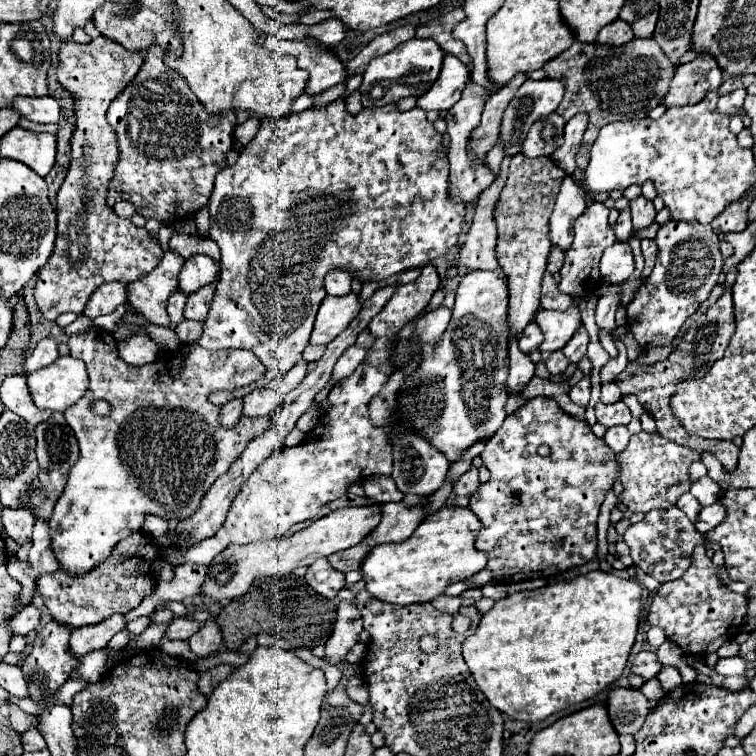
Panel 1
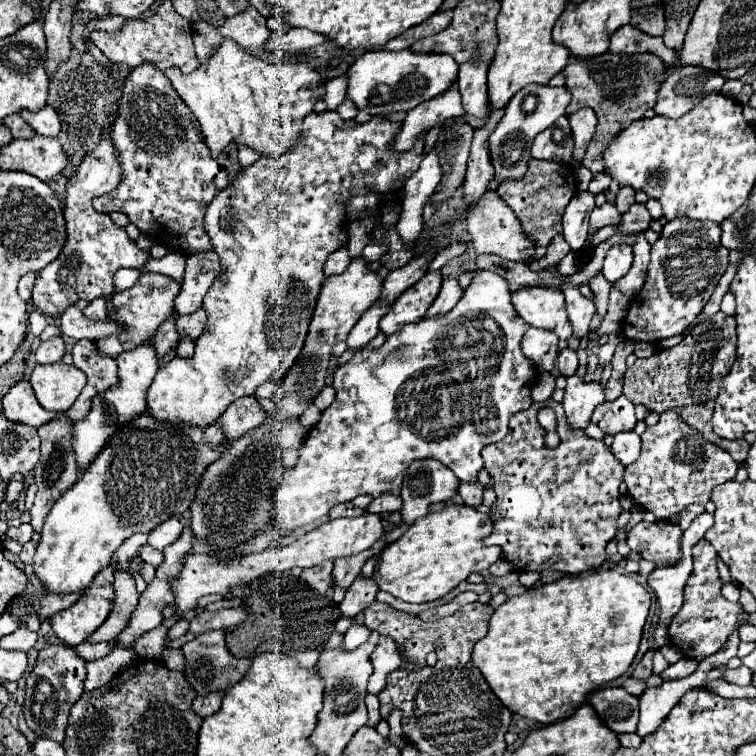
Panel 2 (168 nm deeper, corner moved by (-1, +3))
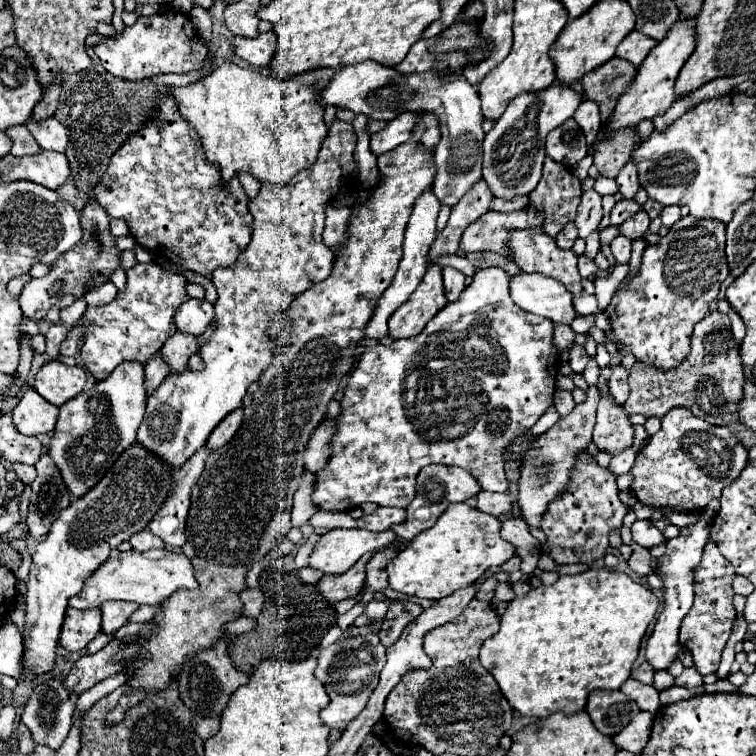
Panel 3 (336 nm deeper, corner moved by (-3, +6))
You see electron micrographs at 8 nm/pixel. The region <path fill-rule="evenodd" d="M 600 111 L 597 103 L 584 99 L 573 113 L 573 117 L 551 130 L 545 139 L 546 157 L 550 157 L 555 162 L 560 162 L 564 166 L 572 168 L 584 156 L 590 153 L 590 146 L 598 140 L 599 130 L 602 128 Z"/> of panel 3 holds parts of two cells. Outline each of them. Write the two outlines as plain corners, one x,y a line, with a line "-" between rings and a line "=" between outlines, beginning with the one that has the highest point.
584,99
573,113
573,119
580,126
588,147
593,145
598,140
599,130
602,128
597,103
=
569,118
551,130
545,139
546,157
572,168
590,153
584,134
575,119

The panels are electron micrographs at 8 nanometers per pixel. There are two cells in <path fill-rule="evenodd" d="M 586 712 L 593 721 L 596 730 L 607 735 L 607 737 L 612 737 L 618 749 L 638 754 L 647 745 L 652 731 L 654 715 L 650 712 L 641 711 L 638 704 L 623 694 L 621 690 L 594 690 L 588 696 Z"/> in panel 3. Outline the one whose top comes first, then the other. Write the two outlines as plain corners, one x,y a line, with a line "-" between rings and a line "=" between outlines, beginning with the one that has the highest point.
598,689
589,694
586,712
599,733
615,737
641,710
638,704
621,690
=
641,711
639,715
635,716
635,719
631,720
630,724
627,724
627,727
623,731
615,734
612,740
618,749
628,750
628,752
638,754
647,745
652,731
653,721
653,713

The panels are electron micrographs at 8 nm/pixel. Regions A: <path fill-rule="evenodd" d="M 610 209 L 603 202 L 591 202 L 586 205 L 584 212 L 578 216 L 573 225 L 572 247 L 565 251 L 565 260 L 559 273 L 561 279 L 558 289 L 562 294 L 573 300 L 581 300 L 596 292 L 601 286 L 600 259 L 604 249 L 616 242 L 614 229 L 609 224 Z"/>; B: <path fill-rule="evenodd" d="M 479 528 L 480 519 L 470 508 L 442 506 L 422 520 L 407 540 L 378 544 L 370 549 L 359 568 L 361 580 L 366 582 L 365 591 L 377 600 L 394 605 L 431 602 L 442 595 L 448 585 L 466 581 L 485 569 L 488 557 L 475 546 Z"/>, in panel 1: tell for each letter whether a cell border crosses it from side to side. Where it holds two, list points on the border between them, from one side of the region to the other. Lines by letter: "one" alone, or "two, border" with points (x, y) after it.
A: one
B: one

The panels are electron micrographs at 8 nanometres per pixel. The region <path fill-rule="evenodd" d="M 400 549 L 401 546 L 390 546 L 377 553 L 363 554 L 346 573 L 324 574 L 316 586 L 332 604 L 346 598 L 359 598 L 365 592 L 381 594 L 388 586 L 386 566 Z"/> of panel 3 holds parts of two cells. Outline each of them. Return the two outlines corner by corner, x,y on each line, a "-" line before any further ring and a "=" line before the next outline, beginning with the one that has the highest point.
401,546
385,547
371,557
371,560
366,564
366,575
362,593
373,592
373,594
381,594
387,588
388,574
386,566
400,549
=
376,552
363,554
358,562
344,574
324,574
317,588
330,603
338,603
346,598
359,598
365,582
366,564

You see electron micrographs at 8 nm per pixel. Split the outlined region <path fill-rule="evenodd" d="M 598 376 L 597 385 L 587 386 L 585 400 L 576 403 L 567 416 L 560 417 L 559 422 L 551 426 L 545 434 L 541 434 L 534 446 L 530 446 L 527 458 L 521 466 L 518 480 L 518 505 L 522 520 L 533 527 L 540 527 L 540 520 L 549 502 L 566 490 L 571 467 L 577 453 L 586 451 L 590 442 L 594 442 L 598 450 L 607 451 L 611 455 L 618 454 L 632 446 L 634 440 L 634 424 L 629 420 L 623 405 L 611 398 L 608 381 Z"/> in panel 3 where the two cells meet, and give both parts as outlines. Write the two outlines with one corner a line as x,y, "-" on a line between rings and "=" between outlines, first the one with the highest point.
598,376
597,388
600,392
596,411
596,421
592,433
592,441
598,450
607,451
611,455
618,454
632,446
634,440
634,424
629,420
623,405
611,398
608,381
=
597,385
587,386
585,400
576,403
567,416
560,417
559,422
551,426
545,434
541,434
534,446
530,446
527,458
521,466
518,480
518,505
522,520
533,527
540,527
540,520
549,502
566,490
571,467
574,465
577,453
586,451
592,442
592,433
596,421
596,411
600,397

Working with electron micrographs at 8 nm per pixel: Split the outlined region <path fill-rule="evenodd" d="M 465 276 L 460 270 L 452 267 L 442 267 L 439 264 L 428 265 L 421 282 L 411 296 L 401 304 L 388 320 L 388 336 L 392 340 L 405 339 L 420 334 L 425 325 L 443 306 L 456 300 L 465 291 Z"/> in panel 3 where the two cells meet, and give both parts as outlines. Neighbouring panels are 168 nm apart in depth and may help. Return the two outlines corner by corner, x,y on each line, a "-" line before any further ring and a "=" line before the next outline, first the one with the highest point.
439,264
428,265
416,290
391,314
388,320
389,338
405,339
420,334
427,322
446,306
442,270
=
443,267
442,278
444,282
444,291
447,303
456,302
456,300
465,291
465,276
460,270
452,267

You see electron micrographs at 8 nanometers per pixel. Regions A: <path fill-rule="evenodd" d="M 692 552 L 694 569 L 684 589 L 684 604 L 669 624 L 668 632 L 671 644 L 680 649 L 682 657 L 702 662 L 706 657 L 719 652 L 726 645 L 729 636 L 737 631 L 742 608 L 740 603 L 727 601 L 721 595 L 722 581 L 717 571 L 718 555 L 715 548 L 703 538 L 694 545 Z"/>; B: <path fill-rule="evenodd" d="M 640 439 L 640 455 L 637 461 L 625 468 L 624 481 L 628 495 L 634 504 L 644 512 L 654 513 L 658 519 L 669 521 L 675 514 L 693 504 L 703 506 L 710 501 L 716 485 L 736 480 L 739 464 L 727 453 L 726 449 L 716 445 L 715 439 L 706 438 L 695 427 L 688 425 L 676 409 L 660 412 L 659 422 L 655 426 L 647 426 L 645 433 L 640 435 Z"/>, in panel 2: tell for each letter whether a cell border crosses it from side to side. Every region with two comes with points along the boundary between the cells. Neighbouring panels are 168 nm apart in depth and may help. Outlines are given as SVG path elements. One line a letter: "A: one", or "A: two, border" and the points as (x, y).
A: one
B: one

